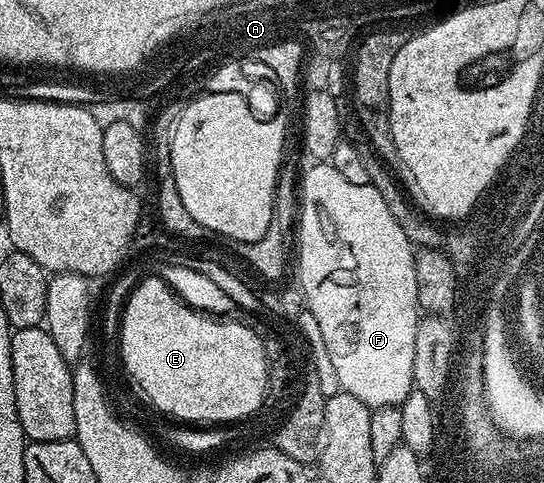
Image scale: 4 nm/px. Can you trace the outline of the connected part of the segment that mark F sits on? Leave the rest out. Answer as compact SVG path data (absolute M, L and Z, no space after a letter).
M312 164L304 174L304 183L300 186L300 286L306 309L318 320L318 328L322 332L322 340L326 340L326 352L330 352L330 360L334 364L334 372L338 372L338 384L343 393L358 396L368 407L400 406L414 389L414 336L422 317L420 289L416 275L416 256L413 242L402 232L398 220L390 214L387 202L382 200L372 185L350 184L331 164Z

